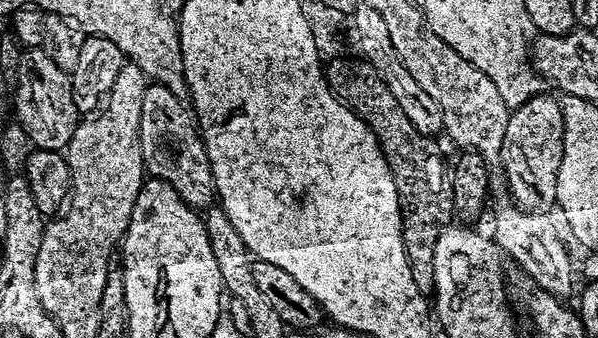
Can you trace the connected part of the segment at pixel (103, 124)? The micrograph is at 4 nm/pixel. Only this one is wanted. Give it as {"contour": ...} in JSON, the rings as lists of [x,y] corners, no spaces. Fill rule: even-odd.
{"contour":[[[128,61],[121,68],[121,72],[117,72],[117,80],[113,80],[113,88],[108,92],[102,109],[94,116],[84,117],[80,121],[65,148],[67,167],[71,169],[69,201],[66,203],[67,215],[64,218],[52,217],[46,223],[43,232],[45,240],[121,240],[126,234],[127,226],[131,223],[135,201],[143,191],[145,181],[145,167],[139,143],[139,125],[141,102],[145,100],[148,85],[149,79],[142,68],[136,62]]]}

